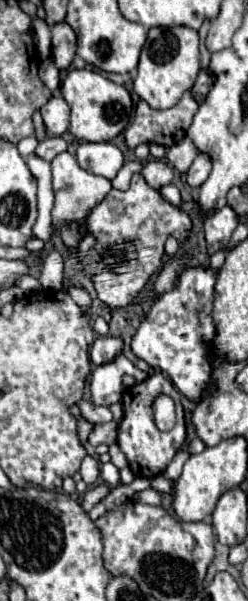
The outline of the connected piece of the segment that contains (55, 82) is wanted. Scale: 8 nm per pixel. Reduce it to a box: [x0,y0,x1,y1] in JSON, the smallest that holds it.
[40,58,60,90]

